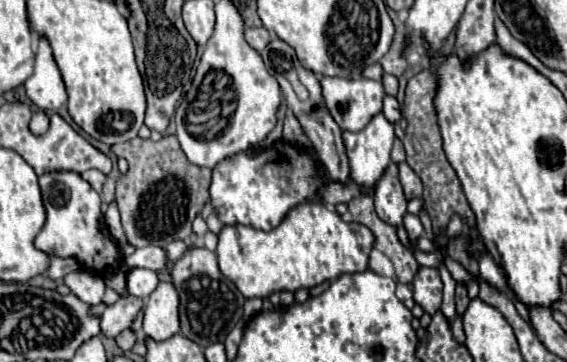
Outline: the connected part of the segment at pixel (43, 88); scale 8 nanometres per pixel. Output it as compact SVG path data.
M39 37L35 71L23 85L25 85L27 97L39 109L57 111L67 101L67 91L61 79L61 71L53 59L49 41L45 37Z

